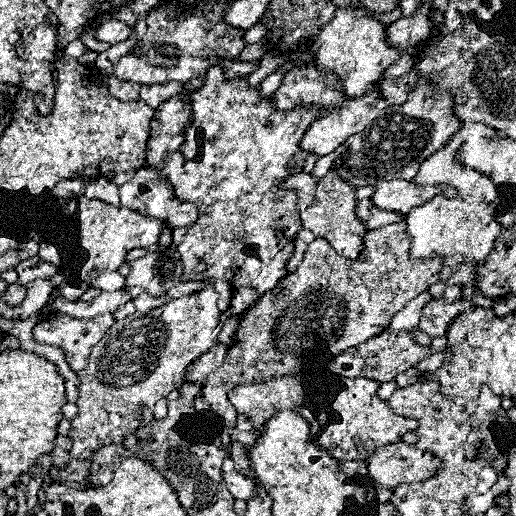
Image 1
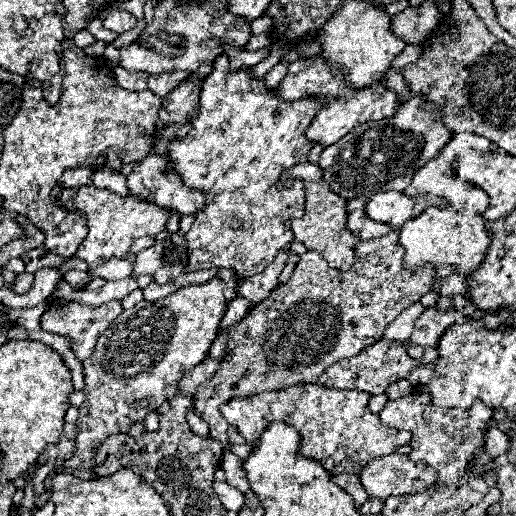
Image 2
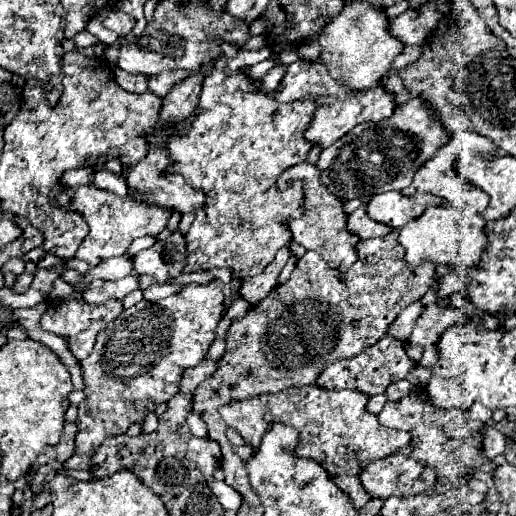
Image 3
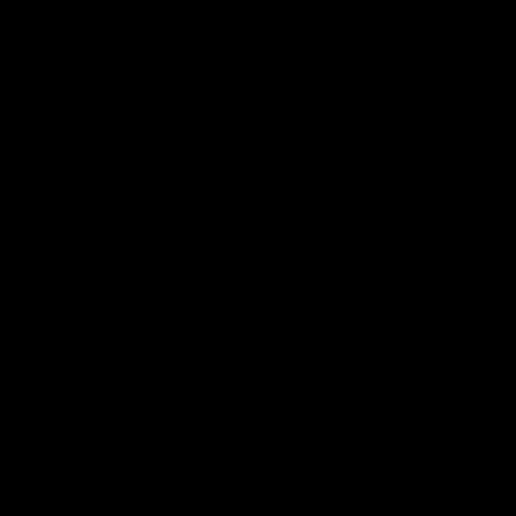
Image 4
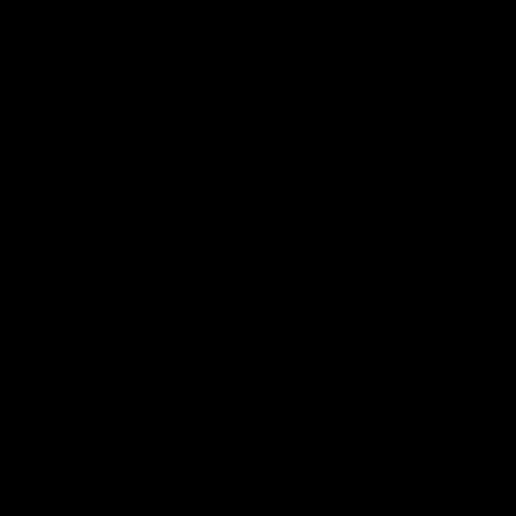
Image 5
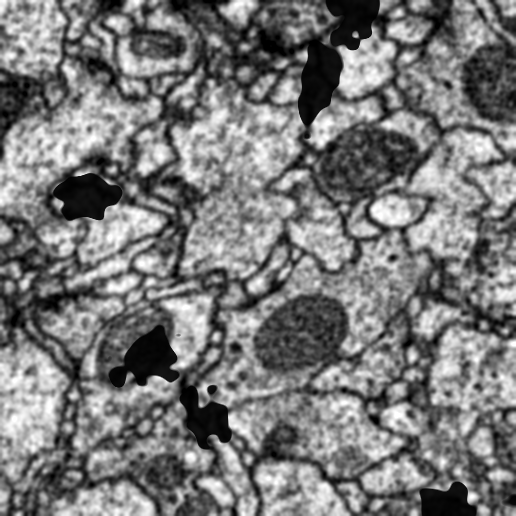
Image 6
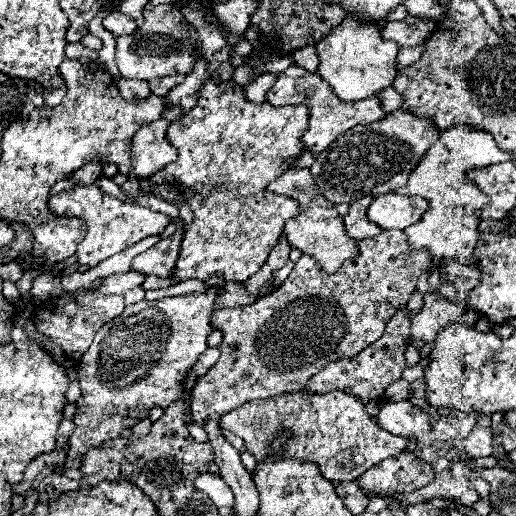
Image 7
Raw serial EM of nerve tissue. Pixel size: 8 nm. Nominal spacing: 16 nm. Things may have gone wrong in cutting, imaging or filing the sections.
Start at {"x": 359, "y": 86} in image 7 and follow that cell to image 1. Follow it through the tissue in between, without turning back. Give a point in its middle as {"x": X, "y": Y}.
{"x": 355, "y": 45}

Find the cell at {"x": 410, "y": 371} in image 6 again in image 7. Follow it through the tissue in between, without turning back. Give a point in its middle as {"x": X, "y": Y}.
{"x": 417, "y": 373}

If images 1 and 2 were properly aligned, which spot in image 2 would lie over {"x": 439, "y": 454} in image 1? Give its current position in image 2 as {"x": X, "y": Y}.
{"x": 431, "y": 465}

